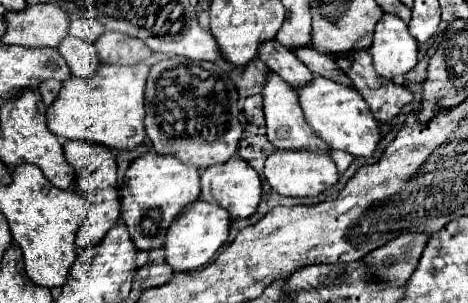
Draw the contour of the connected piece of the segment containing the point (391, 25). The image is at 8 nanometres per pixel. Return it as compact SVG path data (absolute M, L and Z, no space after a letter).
M384 13L376 23L370 55L378 75L394 79L410 71L418 61L418 43L408 33L408 27L396 15Z

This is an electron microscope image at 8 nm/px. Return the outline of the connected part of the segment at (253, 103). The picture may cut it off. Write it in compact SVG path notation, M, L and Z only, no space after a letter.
M254 95L254 97L246 99L244 117L250 125L256 125L256 127L264 125L264 111L262 111L262 103L260 103L260 95Z

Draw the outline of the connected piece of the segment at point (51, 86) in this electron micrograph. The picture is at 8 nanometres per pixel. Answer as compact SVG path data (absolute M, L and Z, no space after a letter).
M48 79L48 81L44 81L44 83L40 83L40 93L42 93L42 101L46 103L46 105L50 105L54 99L56 99L56 95L58 95L58 91L60 91L60 81L54 81L54 79Z

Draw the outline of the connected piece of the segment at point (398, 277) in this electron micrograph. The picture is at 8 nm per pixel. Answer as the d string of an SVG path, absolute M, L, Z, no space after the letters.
M420 233L400 235L392 239L392 243L368 253L366 261L372 267L372 273L380 275L380 279L388 279L388 283L404 283L404 279L414 273L426 241L428 235Z

